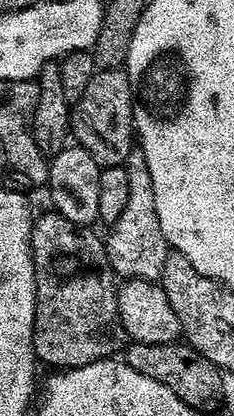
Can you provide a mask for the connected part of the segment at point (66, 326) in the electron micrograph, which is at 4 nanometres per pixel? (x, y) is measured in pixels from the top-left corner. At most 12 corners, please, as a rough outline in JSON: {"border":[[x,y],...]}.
{"border":[[34,217],[34,355],[58,371],[128,338],[95,230]]}

